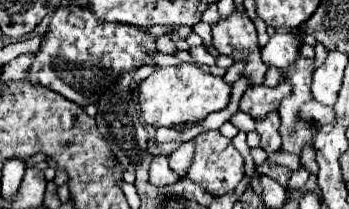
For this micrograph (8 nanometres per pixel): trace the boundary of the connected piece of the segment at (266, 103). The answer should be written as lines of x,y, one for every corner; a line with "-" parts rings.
283,81
277,87
249,87
241,101
239,101
239,111
251,115
255,121
265,119
271,111
277,111
281,105
281,99
291,95
291,83

